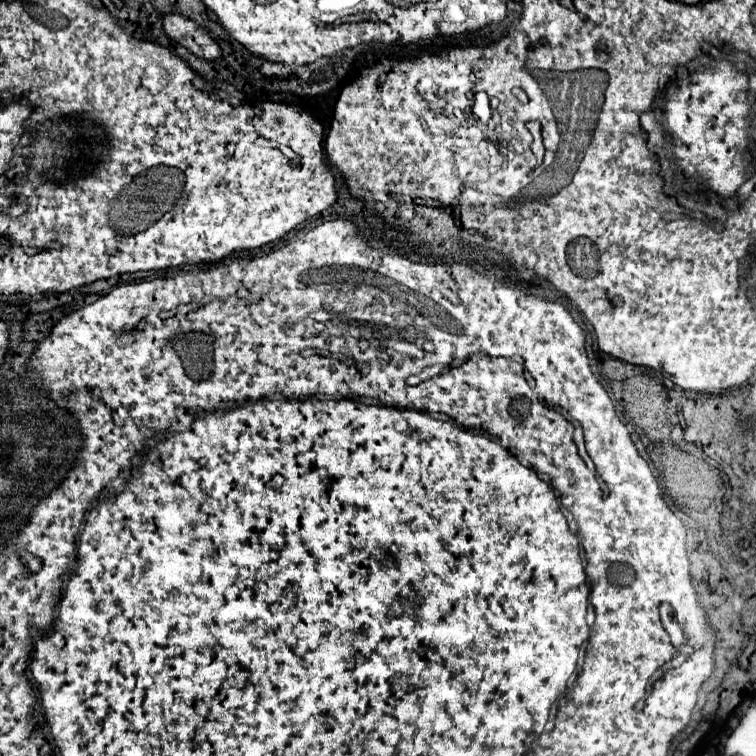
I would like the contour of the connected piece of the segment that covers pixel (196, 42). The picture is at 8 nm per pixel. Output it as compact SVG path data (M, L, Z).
M169 14L163 20L163 28L167 36L171 36L175 42L179 42L181 46L185 46L189 52L193 52L203 60L215 60L221 56L221 48L209 36L209 32L189 18L183 18L179 14Z

